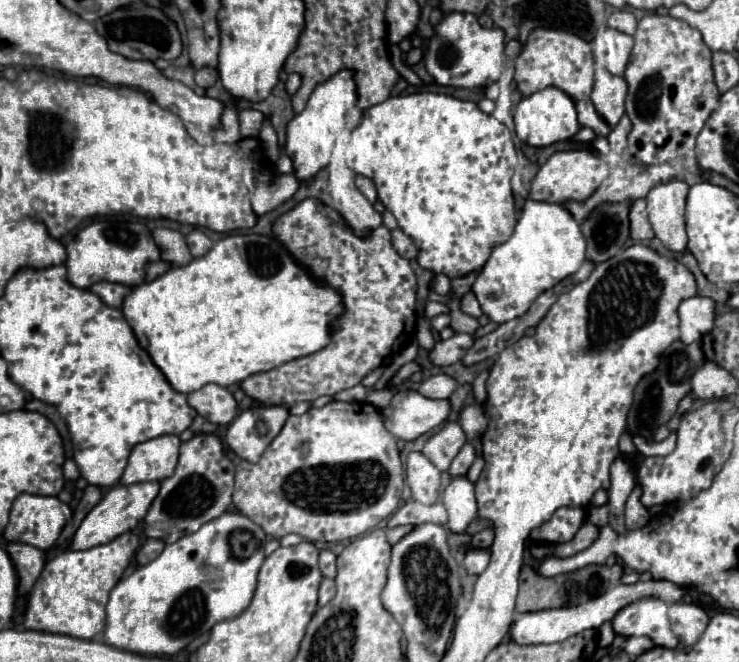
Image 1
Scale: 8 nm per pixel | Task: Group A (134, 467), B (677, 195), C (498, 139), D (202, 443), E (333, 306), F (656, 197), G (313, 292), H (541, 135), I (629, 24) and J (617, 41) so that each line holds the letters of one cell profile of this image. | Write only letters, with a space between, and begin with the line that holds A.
A
B F
C
D
E G
H
I
J

